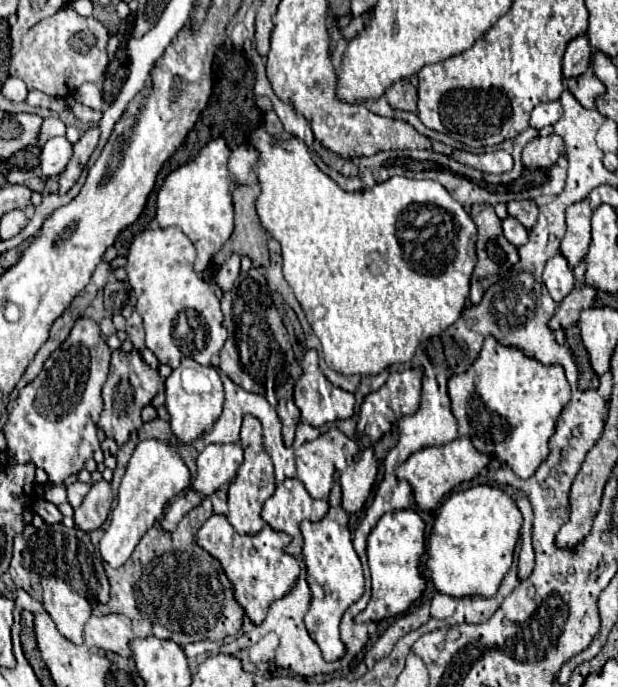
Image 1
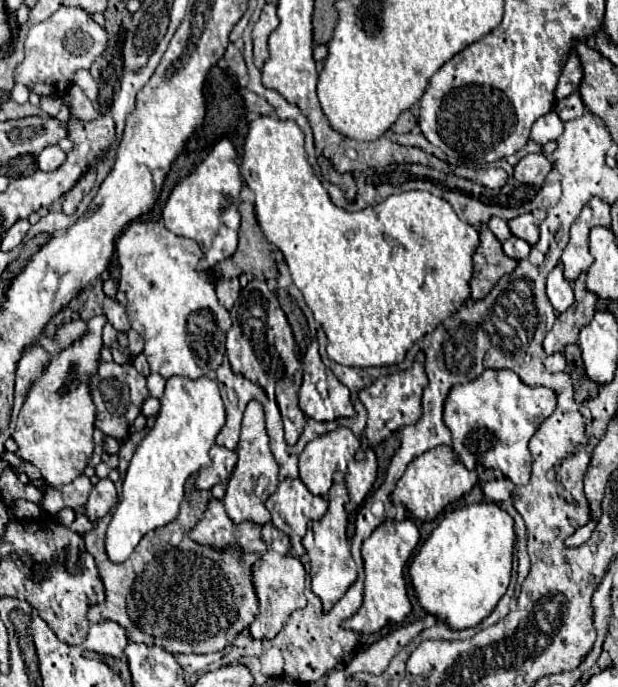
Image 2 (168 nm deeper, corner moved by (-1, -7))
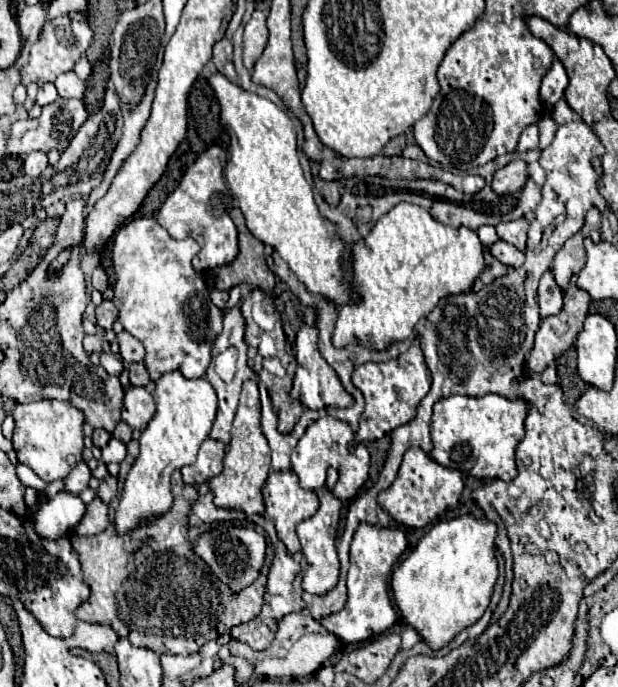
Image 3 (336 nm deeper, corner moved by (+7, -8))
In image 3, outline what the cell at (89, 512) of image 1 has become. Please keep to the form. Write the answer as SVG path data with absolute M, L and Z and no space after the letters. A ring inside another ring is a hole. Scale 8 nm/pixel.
M108 474L108 476L100 482L100 488L98 488L98 498L102 498L106 504L110 504L110 500L116 496L116 492L118 492L118 478Z

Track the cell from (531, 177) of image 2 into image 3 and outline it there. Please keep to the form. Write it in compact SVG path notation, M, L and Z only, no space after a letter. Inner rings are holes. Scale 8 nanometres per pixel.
M514 160L510 162L508 166L500 168L494 178L492 178L492 190L498 194L498 196L504 196L504 194L512 194L512 192L518 192L522 190L522 186L526 184L528 180L528 170L526 170L526 162L522 160Z

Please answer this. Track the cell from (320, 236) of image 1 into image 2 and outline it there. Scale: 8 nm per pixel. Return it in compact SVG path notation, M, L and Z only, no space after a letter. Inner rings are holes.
M258 117L256 121L250 123L250 131L248 131L246 143L244 143L244 157L242 157L240 173L242 173L242 179L246 181L246 185L256 195L256 201L254 201L256 217L258 217L258 223L264 231L264 237L284 253L284 259L288 263L294 285L302 291L304 301L310 307L310 311L314 313L316 323L322 327L322 331L328 337L328 357L330 357L330 361L334 361L338 365L346 365L346 367L360 367L360 369L398 365L398 363L404 361L406 353L412 349L412 345L418 339L432 333L446 317L454 315L464 305L464 301L468 299L468 295L470 295L468 283L470 283L470 277L472 277L472 253L478 245L478 231L470 223L460 221L460 217L456 215L452 205L448 201L432 195L430 191L404 191L404 193L398 193L398 195L390 195L382 203L366 207L366 209L356 211L356 213L340 209L330 201L328 191L324 189L320 179L314 175L314 171L308 163L308 155L304 151L304 133L300 131L300 127L294 121L280 121L276 117Z

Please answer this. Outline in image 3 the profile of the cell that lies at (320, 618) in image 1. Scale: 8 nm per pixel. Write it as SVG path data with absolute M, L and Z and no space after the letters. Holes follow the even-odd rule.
M328 486L316 490L318 498L320 498L320 508L318 512L300 522L296 532L298 532L298 538L300 538L300 544L302 544L302 554L306 556L308 560L308 568L304 572L304 578L302 578L302 588L310 594L326 594L328 590L332 590L338 582L338 570L340 570L340 562L338 562L338 554L336 554L336 546L334 546L334 538L336 538L336 526L338 526L338 520L340 520L340 508L342 508L342 502L332 494L332 490Z

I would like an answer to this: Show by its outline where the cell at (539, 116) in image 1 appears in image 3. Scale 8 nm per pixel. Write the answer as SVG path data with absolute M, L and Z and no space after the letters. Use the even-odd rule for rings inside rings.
M528 126L518 140L516 152L528 152L534 148L538 148L538 126Z

